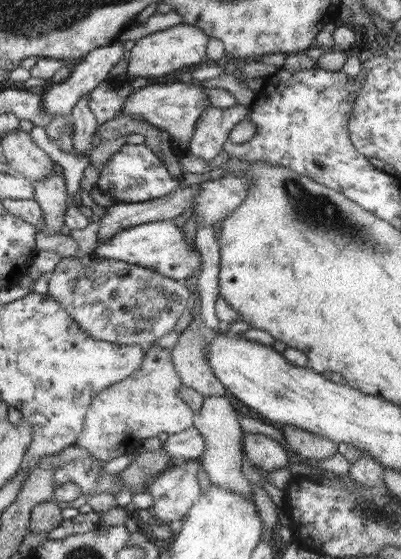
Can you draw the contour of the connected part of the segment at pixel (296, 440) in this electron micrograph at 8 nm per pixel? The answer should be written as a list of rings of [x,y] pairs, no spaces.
[[[282,425],[282,434],[297,459],[323,460],[339,453],[337,444],[292,425]]]

